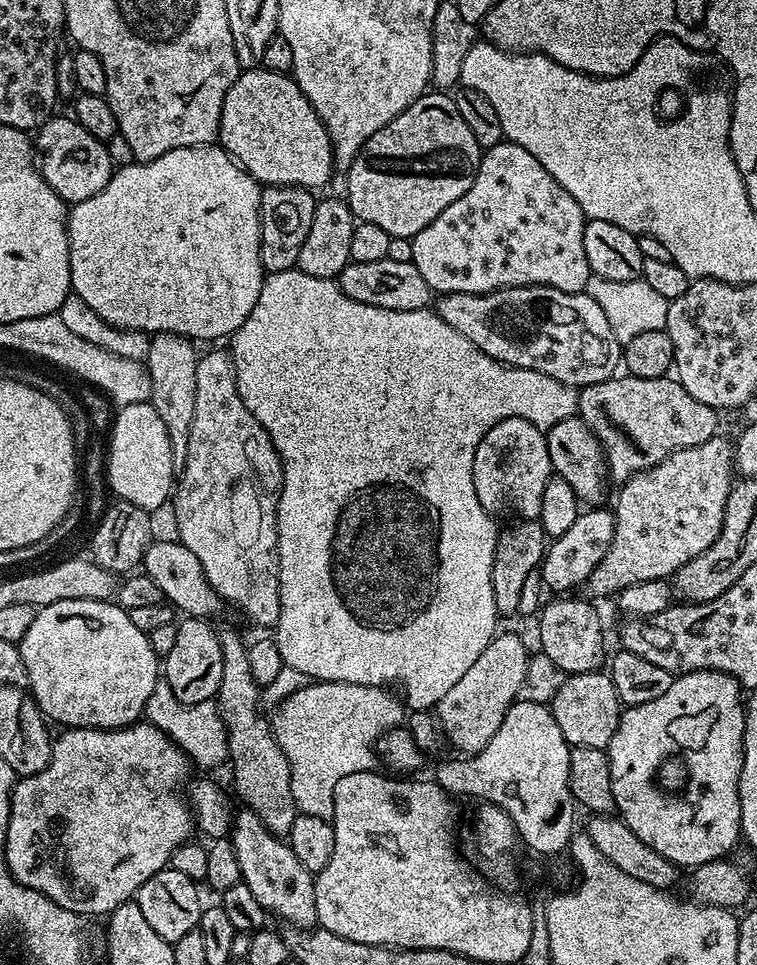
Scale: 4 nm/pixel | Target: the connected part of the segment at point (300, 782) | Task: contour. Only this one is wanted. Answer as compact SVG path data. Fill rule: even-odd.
M284 665L276 676L276 680L265 685L262 698L267 705L268 703L278 704L283 701L275 714L271 715L270 723L272 726L272 733L275 734L279 748L286 754L287 761L290 762L290 790L294 790L294 802L296 803L297 813L306 816L313 816L314 818L322 818L323 820L331 820L332 815L334 814L334 788L338 786L338 782L342 782L342 778L346 778L346 774L370 772L377 767L376 764L378 764L378 745L380 743L380 738L387 734L390 729L401 727L406 720L405 705L401 703L399 699L396 701L394 697L386 692L389 691L386 691L383 687L375 684L347 684L346 682L334 682L333 680L310 682L308 676L302 674L301 671L294 670L293 667L286 667Z

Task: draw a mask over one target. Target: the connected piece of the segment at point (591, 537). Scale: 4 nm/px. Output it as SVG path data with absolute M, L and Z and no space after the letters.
M592 506L587 510L581 511L580 516L574 522L574 526L570 526L570 530L566 530L566 534L555 537L547 545L547 549L543 556L543 561L539 566L540 572L544 575L545 589L554 591L556 594L568 594L571 588L578 589L590 578L591 572L606 554L606 550L610 546L610 542L614 538L614 522L615 515L611 511L608 512L604 506Z

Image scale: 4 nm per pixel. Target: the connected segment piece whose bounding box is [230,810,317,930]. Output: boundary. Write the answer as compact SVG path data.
M243 810L230 820L230 841L241 868L241 881L250 886L254 898L263 906L265 913L281 916L285 925L293 928L317 927L314 906L314 873L306 870L294 855L287 839L275 836L251 810Z

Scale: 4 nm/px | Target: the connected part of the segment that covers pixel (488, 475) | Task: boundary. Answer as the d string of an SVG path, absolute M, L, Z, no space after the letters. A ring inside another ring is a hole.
M506 418L502 422L498 422L498 426L486 430L482 442L478 442L478 450L474 450L474 466L472 467L472 473L474 474L474 490L478 494L478 502L482 502L482 506L493 517L501 518L500 516L512 516L508 518L519 518L521 521L536 520L542 510L542 493L546 490L546 482L554 475L552 463L550 462L548 437L541 428L534 426L530 422L526 422L526 418Z

